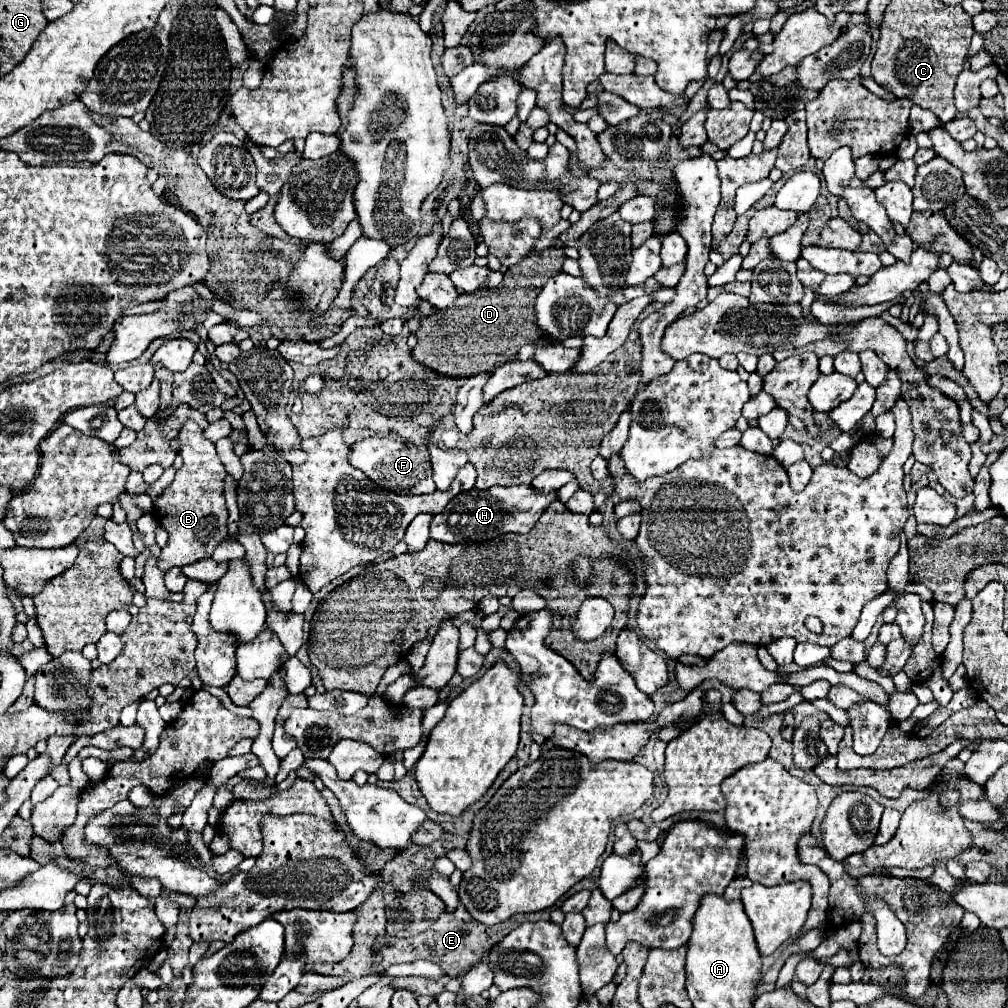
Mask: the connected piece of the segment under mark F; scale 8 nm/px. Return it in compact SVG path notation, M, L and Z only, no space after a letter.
M366 437L350 447L348 461L352 467L360 469L368 479L372 479L376 485L400 493L400 495L424 495L434 493L434 481L432 481L432 465L430 465L430 453L426 445L412 445L402 441L392 441L384 437Z

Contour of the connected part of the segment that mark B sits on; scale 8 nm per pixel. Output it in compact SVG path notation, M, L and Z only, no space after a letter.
M194 421L184 423L178 439L180 439L180 445L182 445L180 455L184 457L184 465L176 471L174 481L154 501L154 511L152 511L158 525L164 531L168 531L168 535L170 535L168 545L162 549L162 553L158 557L158 569L160 571L168 571L172 567L184 567L184 565L192 565L200 559L208 559L208 557L212 557L214 547L228 537L228 525L226 525L228 511L226 511L226 503L224 503L224 475L226 475L226 469L224 469L224 465L220 463L220 459L216 455L214 443L210 443L208 439L202 437L202 429Z

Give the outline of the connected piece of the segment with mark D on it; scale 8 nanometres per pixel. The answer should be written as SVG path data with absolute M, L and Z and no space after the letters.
M562 247L536 251L530 259L504 273L502 287L480 287L474 293L460 293L450 307L436 309L432 315L420 319L420 329L414 333L418 337L412 351L414 359L446 377L472 377L514 359L522 345L532 343L532 337L544 333L534 323L536 317L532 305L536 293L544 287L544 281L548 281L552 273L562 271L562 259Z

